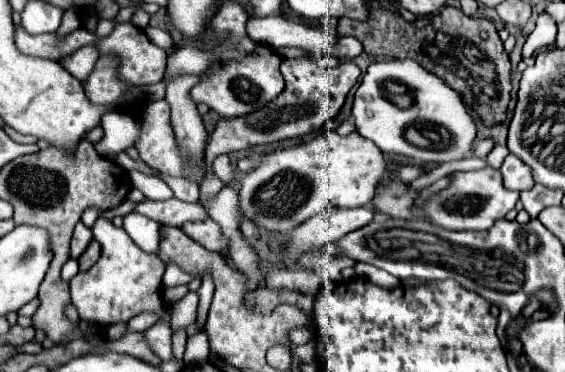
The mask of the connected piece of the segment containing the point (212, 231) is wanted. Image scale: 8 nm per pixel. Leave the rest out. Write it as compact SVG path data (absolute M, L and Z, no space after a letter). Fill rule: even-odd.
M208 218L204 222L186 222L182 226L182 230L190 238L194 238L198 244L206 246L212 252L222 252L224 248L228 248L228 240L224 238L220 226L212 218Z

